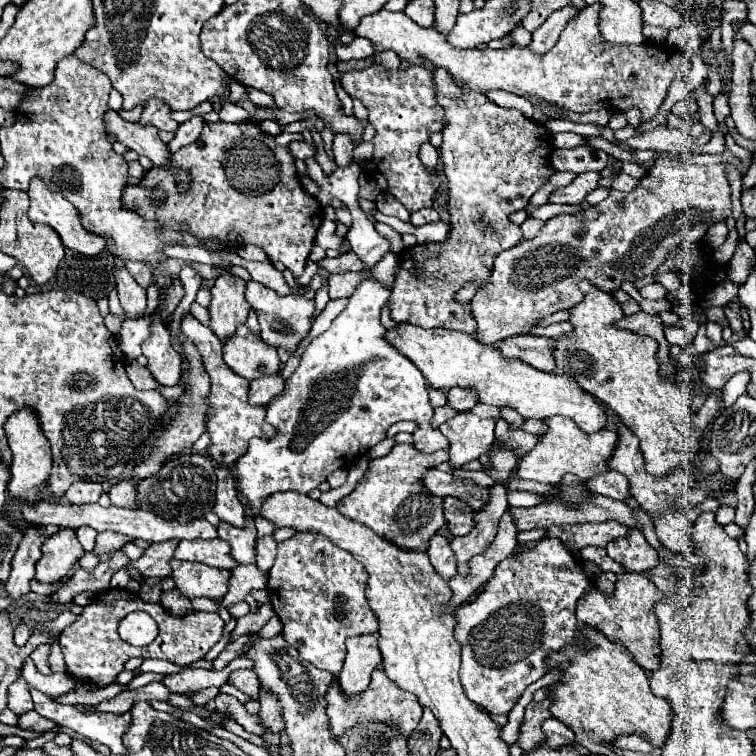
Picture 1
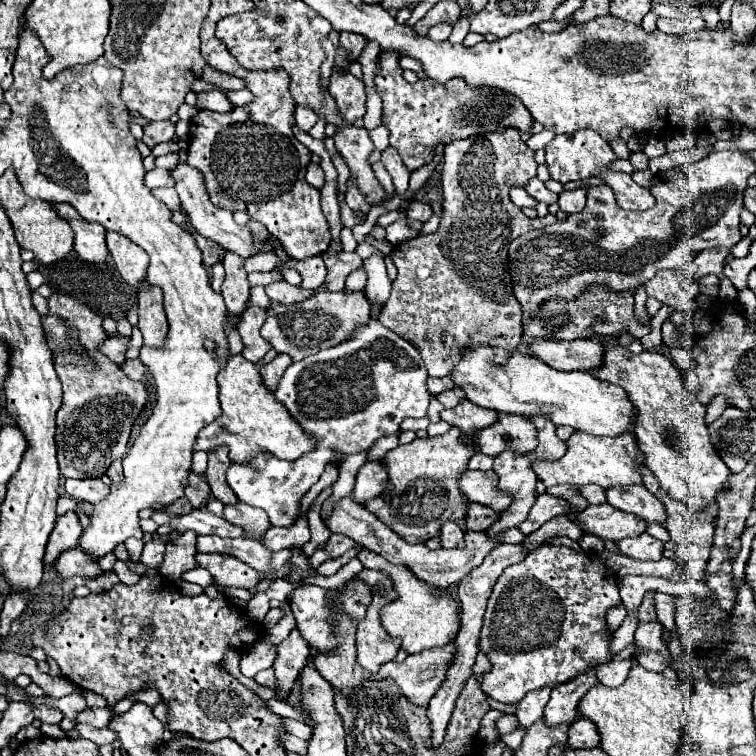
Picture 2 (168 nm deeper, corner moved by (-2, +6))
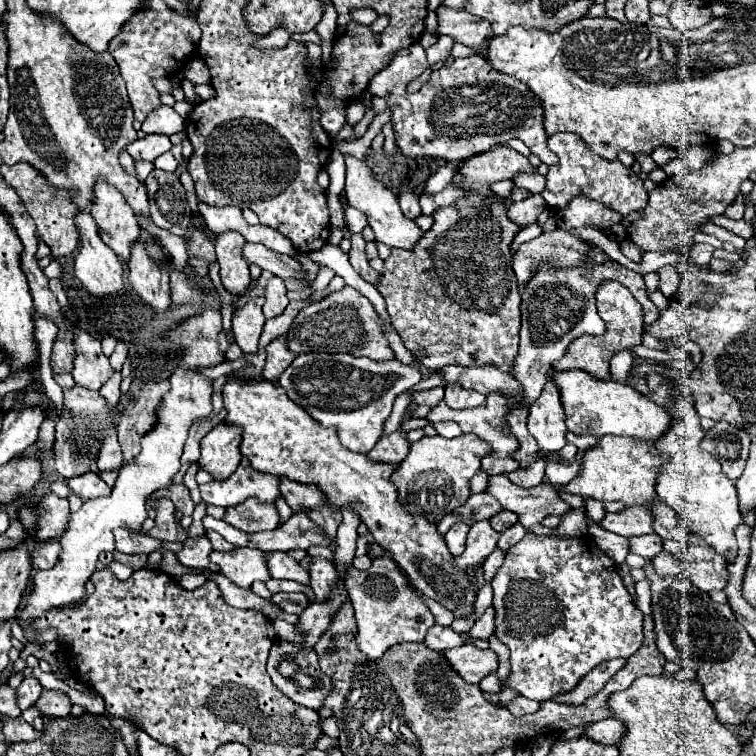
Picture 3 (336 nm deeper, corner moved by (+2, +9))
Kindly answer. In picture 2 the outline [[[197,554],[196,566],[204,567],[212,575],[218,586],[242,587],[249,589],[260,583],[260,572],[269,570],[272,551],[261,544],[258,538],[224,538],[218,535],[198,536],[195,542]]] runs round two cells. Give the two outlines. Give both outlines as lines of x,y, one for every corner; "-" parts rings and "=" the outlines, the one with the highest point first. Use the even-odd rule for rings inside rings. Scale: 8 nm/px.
218,535
198,536
195,542
198,553
217,553
243,561
257,572
269,570
272,551
261,544
258,538
224,538
=
197,553
196,566
204,567
218,586
249,589
260,583
260,572
243,561
217,553

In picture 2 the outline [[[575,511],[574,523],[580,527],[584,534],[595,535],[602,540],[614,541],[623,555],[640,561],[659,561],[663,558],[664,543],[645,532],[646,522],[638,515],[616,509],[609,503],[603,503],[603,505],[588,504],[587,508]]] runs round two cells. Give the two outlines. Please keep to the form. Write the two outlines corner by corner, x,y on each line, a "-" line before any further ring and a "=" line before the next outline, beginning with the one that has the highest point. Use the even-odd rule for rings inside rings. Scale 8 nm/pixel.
609,503
588,504
587,508
575,511
574,523
584,534
595,535
616,544
621,539
637,537
646,530
646,522
638,515
616,509
=
647,532
621,539
616,545
623,555
640,561
659,561
663,558
664,543

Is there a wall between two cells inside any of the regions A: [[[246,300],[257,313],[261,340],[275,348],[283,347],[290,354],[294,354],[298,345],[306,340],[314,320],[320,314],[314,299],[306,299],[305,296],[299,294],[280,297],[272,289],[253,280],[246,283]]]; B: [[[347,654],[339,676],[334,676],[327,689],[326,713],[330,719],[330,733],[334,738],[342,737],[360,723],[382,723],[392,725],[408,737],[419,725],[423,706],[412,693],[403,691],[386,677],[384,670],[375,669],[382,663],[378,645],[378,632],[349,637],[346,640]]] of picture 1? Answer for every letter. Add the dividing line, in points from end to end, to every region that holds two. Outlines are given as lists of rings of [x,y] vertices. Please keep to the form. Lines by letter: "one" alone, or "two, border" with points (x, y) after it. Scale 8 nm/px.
A: one
B: two, border (375, 669), (368, 685), (349, 697), (341, 692), (337, 683), (338, 676)

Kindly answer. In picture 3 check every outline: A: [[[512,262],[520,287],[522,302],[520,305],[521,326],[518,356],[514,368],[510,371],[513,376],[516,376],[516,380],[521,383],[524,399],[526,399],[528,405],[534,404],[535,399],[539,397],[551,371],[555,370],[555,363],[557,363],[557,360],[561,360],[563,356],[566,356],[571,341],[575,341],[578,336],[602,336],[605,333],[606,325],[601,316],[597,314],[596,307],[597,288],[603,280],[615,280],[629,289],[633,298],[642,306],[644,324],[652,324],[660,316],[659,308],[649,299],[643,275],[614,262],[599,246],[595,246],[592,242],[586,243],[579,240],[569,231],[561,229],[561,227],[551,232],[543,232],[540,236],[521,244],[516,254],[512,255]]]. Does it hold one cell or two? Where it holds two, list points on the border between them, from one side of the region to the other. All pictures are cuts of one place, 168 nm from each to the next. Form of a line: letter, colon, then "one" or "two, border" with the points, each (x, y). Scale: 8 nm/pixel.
A: two, border (588, 243), (589, 250), (582, 264), (556, 267), (546, 260), (540, 261), (520, 287)

